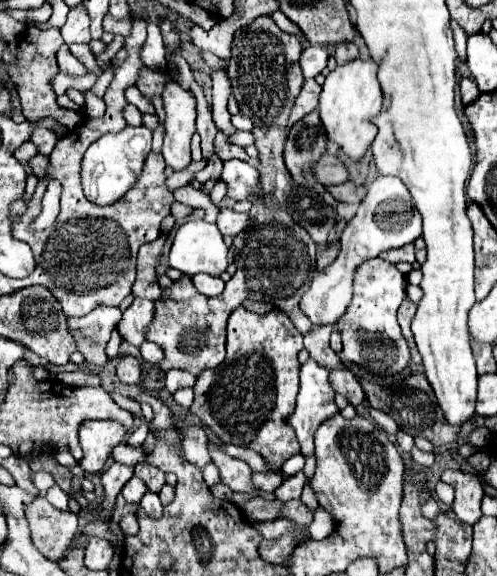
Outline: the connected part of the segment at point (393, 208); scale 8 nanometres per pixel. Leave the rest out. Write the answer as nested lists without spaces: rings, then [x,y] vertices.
[[[377,176],[367,188],[367,194],[359,204],[357,214],[349,220],[349,224],[341,234],[341,254],[337,256],[335,262],[331,262],[325,270],[321,270],[313,278],[311,288],[303,294],[299,302],[301,312],[315,326],[335,324],[351,302],[353,274],[359,268],[359,264],[365,260],[377,258],[385,250],[411,244],[419,236],[421,236],[421,214],[417,212],[415,202],[409,190],[405,188],[405,184],[395,176]]]

